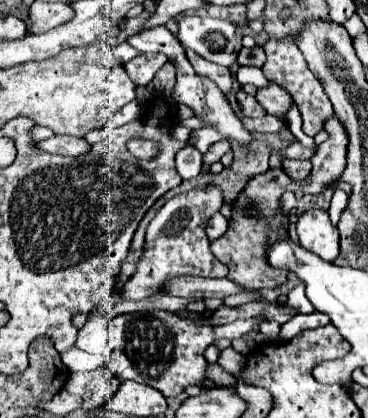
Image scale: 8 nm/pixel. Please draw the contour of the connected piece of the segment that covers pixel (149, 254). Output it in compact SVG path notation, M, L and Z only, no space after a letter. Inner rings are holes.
M209 185L205 189L197 187L187 193L179 193L171 197L157 211L157 215L147 227L143 255L135 265L137 269L127 279L127 283L115 291L119 293L119 301L143 301L155 295L157 289L161 289L169 279L181 275L225 277L227 267L221 261L217 261L215 255L211 253L209 239L205 232L207 221L220 210L222 205L222 189L219 185Z

